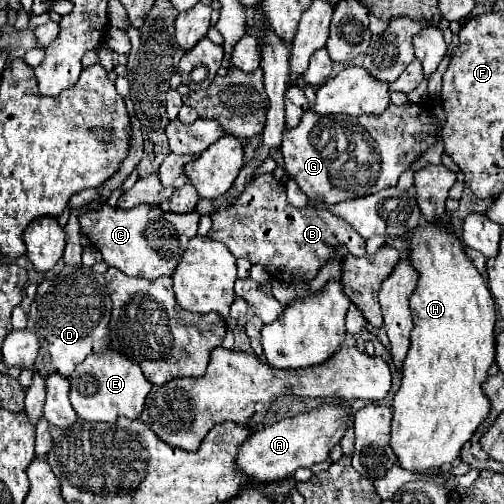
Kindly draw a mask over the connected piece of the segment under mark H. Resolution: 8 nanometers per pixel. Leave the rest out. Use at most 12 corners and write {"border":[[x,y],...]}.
{"border":[[443,225],[409,245],[391,447],[427,473],[489,415],[495,303]]}

